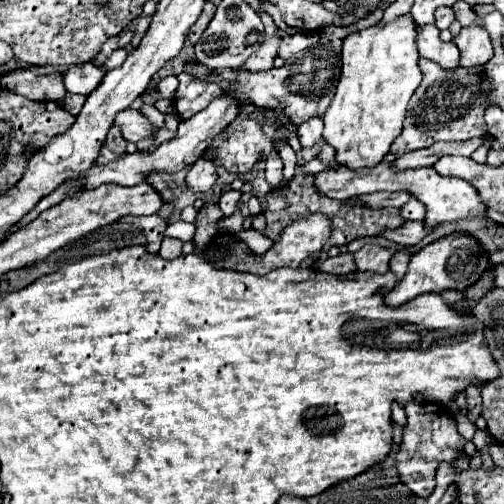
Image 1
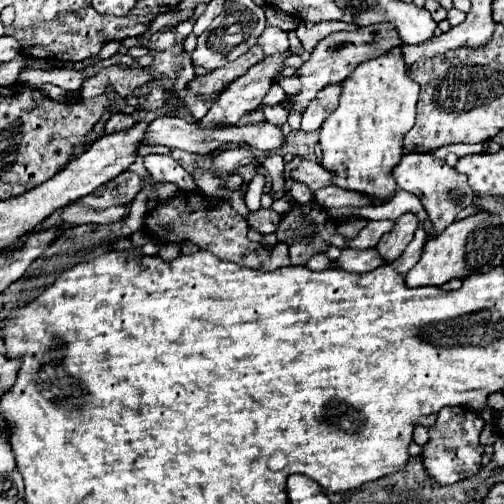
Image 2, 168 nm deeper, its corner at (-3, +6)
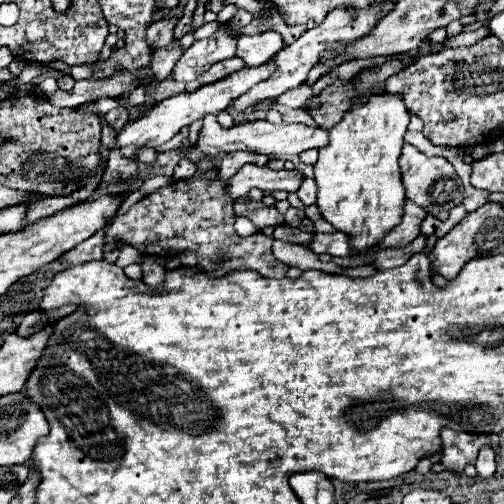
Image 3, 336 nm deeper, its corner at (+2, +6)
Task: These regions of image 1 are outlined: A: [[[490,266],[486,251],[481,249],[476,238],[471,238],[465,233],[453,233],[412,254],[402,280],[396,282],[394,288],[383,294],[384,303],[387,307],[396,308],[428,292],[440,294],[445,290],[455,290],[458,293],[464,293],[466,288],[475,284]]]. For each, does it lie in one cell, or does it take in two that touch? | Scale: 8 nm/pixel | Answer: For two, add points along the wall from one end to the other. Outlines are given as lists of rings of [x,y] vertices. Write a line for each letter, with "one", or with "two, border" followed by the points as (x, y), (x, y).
A: one

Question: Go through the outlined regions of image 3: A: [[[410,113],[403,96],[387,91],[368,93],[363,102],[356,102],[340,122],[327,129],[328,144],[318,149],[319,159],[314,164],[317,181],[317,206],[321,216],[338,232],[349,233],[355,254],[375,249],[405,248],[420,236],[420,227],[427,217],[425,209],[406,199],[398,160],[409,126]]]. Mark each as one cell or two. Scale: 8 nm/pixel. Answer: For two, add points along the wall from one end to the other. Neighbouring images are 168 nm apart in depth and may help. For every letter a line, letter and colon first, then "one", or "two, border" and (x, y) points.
A: two, border (406, 199), (403, 203), (399, 222), (383, 237), (375, 248)

